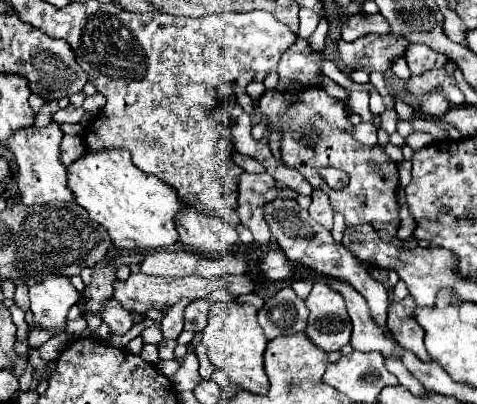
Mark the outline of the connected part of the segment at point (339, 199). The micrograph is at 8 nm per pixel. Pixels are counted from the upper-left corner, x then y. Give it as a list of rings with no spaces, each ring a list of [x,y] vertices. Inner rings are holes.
[[[279,82],[275,90],[269,90],[263,94],[263,98],[257,100],[257,108],[269,116],[269,128],[281,128],[281,158],[287,166],[299,170],[303,178],[313,186],[321,188],[329,200],[335,212],[341,212],[345,216],[347,228],[351,226],[363,226],[371,224],[379,234],[383,242],[389,242],[397,248],[403,246],[403,240],[397,238],[399,230],[399,204],[397,204],[397,186],[399,186],[399,174],[397,164],[387,158],[381,146],[363,146],[357,142],[351,134],[353,124],[347,118],[347,106],[331,98],[325,90],[319,88],[299,88],[289,86],[285,82]],[[321,168],[339,168],[349,174],[349,186],[343,190],[329,188],[321,178]]]

